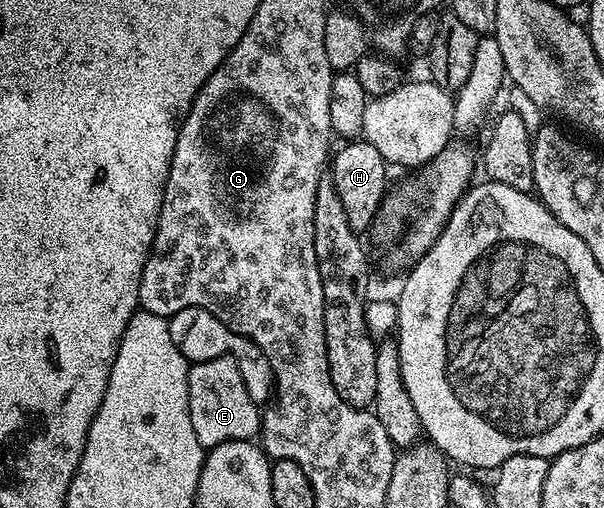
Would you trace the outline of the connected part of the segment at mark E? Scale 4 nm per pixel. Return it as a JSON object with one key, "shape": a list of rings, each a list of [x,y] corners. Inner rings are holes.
{"shape":[[[227,355],[191,364],[188,375],[188,411],[192,419],[192,431],[196,431],[196,439],[200,439],[206,451],[225,441],[249,441],[260,433],[259,406],[248,397],[236,359]]]}

